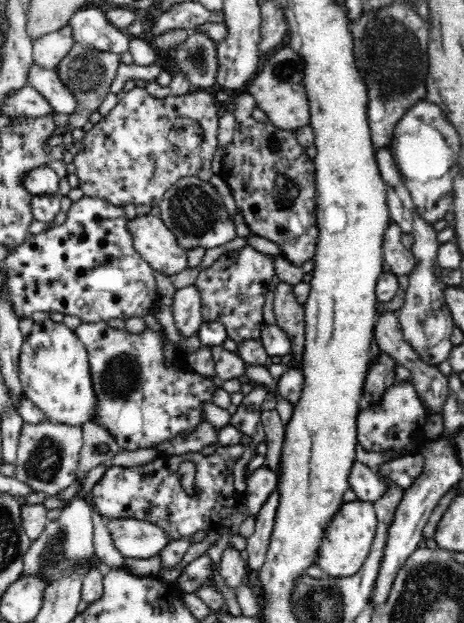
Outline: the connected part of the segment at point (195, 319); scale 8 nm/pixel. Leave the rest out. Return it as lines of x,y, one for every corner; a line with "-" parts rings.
193,285
175,291
171,309
175,326
183,336
195,335
204,322
201,315
200,297
199,287

